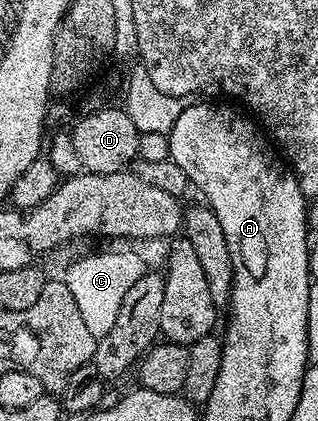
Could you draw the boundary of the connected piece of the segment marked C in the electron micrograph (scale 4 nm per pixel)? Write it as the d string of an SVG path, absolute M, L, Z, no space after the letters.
M109 250L106 254L89 254L69 266L69 271L63 274L67 288L71 288L71 296L75 296L75 304L79 308L83 321L91 331L91 336L97 339L107 336L119 317L119 307L123 305L123 296L139 276L147 273L145 262L133 250Z

